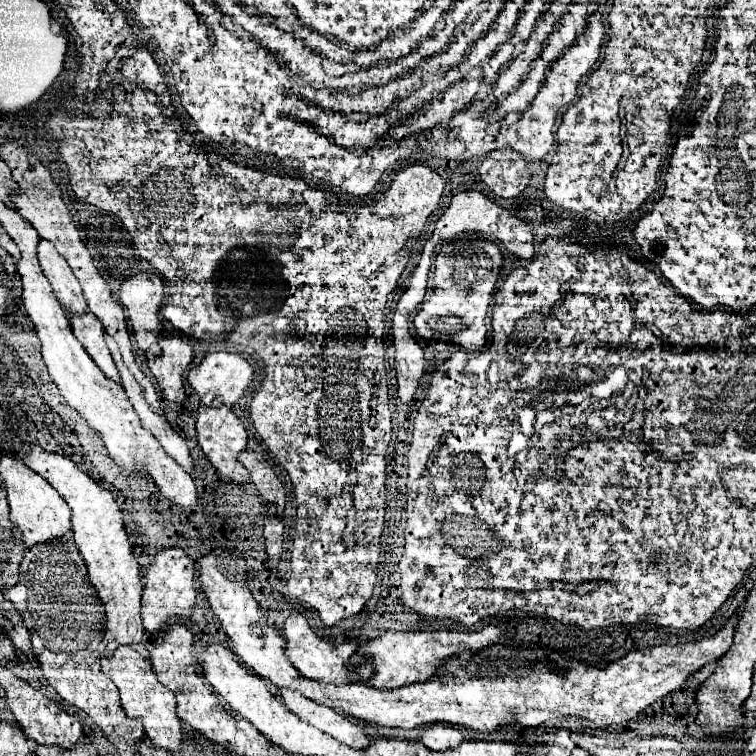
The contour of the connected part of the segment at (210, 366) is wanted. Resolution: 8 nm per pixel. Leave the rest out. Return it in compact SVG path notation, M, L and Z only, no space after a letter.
M209 353L197 367L189 369L187 381L201 399L219 397L231 407L247 389L253 367L235 353Z

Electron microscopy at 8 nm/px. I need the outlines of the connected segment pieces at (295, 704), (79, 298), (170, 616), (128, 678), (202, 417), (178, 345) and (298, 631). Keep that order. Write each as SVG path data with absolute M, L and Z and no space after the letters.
M281 689L279 691L283 703L303 721L311 723L313 727L329 733L331 737L335 737L337 741L353 747L353 749L365 749L369 745L369 739L363 737L363 731L355 725L351 725L351 721L337 713L331 707L323 707L317 705L315 701L305 699L301 693L293 691L293 689Z
M41 239L37 245L37 257L61 307L63 309L87 309L77 277L69 269L67 261L55 251L53 243Z
M179 547L163 549L155 555L153 563L145 571L145 587L141 597L141 619L145 631L151 635L159 635L163 627L179 617L189 617L195 605L195 571L193 561Z
M125 645L115 651L115 657L101 659L101 669L117 685L121 695L121 705L125 707L127 715L143 723L145 735L151 739L151 743L155 747L169 751L179 749L183 733L181 733L181 719L175 713L175 695L157 681L151 661Z
M217 400L211 406L200 405L199 417L197 417L197 433L199 433L199 437L197 437L199 447L203 449L205 457L211 461L211 465L219 473L223 473L223 477L237 473L237 469L239 469L237 455L247 447L247 431L243 427L243 423L239 421L239 417Z
M161 337L159 347L161 347L161 355L147 361L147 365L155 375L163 397L167 401L181 403L185 399L183 375L191 367L193 349L191 345L187 345L177 337Z
M295 613L295 615L291 615L291 617L285 619L285 623L283 623L283 635L287 639L285 651L287 651L289 661L307 679L315 679L315 681L323 681L323 683L333 683L333 685L345 685L349 681L367 681L373 675L373 663L371 661L361 663L353 671L347 671L347 663L355 655L357 643L351 641L351 643L343 643L343 645L331 645L331 643L319 639L311 631L307 619L301 613Z

